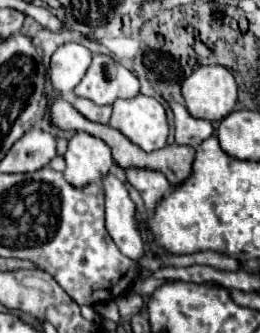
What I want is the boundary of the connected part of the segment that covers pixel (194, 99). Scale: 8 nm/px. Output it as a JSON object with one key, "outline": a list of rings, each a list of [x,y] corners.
{"outline":[[[201,66],[181,84],[185,108],[193,118],[217,122],[237,102],[237,84],[223,66]]]}

